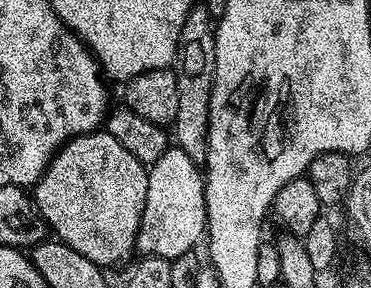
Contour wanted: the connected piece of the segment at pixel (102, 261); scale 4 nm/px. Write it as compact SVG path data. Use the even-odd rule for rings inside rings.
M106 131L83 133L72 141L66 141L47 164L46 171L33 186L33 204L48 230L77 251L77 255L85 255L85 259L100 267L119 265L130 253L136 252L135 240L149 191L147 170L148 166L129 155L129 151L125 151L125 147L121 147L113 135Z

